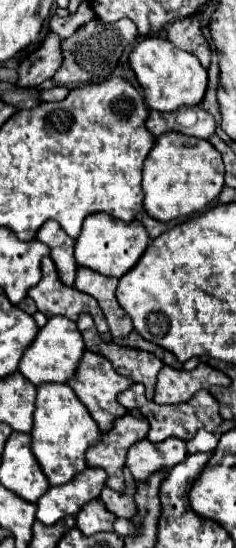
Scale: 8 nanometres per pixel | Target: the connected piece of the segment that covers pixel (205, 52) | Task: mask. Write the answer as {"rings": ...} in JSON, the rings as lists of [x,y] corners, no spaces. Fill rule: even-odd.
{"rings":[[[187,17],[183,21],[175,21],[167,29],[167,37],[175,47],[193,53],[203,67],[209,67],[211,51],[207,49],[207,41],[199,31],[199,17]]]}

